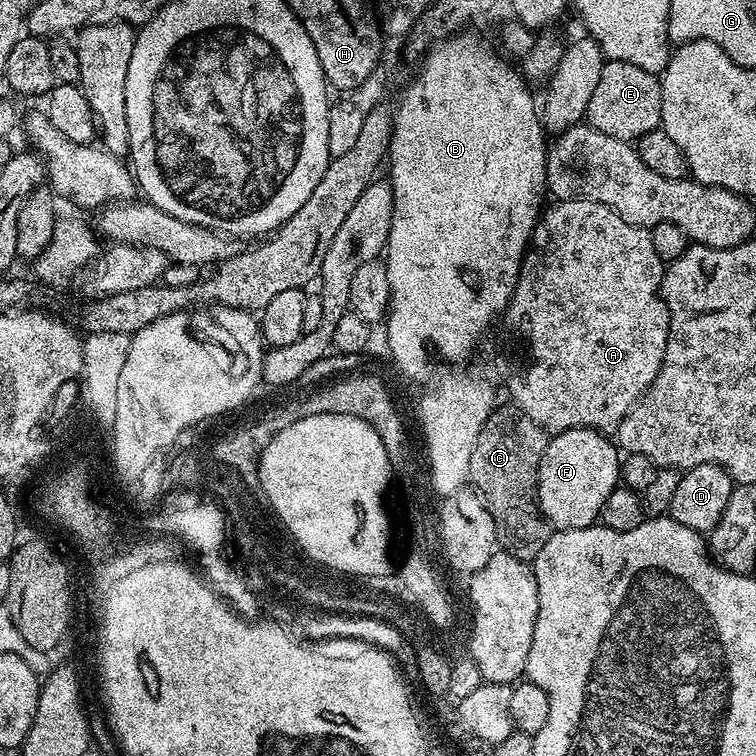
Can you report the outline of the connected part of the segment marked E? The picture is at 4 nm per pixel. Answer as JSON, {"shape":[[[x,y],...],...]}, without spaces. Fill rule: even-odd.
{"shape":[[[609,60],[602,66],[598,87],[590,97],[586,122],[610,138],[635,142],[660,127],[662,118],[662,90],[657,76],[634,66],[631,62]]]}

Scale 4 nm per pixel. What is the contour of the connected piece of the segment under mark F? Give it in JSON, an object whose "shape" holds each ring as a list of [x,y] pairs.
{"shape":[[[571,428],[555,433],[542,454],[538,470],[540,510],[549,525],[557,529],[589,528],[597,523],[602,502],[620,484],[621,459],[617,445],[595,428]]]}

